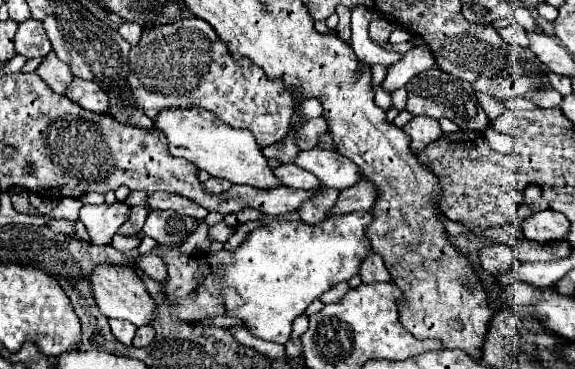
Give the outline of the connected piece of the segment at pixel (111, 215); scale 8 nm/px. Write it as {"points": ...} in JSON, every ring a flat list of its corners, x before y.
{"points":[[101,204,101,206,83,206,79,220,85,224,93,244,111,244,119,226,129,220,131,206,127,204]]}

